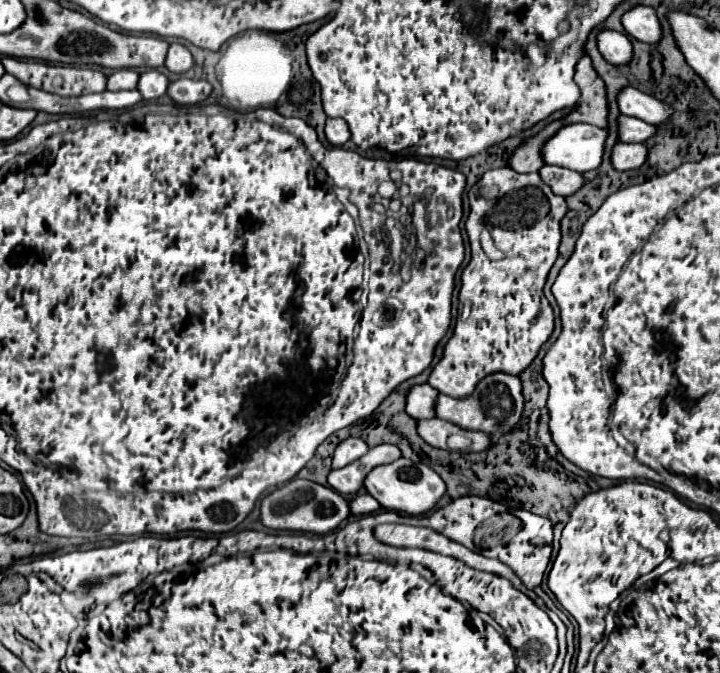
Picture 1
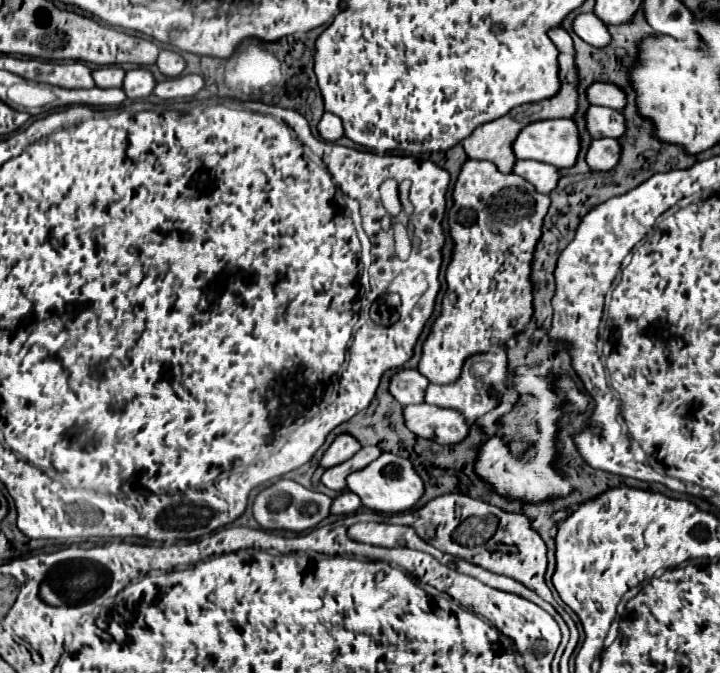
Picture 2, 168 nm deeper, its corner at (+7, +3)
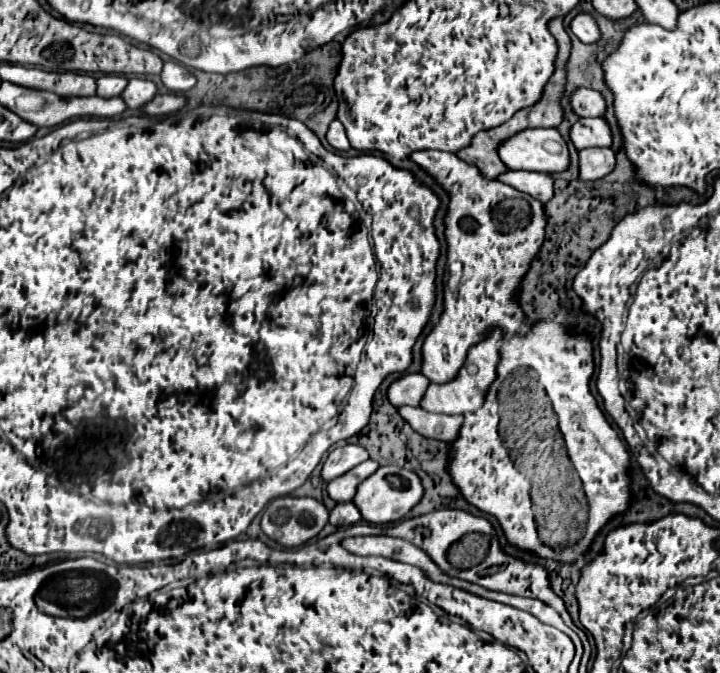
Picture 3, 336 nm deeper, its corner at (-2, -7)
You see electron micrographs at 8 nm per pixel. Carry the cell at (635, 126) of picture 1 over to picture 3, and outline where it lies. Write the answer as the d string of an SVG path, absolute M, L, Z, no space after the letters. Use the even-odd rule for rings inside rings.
M579 118L569 136L577 150L589 146L611 146L611 130L603 118Z

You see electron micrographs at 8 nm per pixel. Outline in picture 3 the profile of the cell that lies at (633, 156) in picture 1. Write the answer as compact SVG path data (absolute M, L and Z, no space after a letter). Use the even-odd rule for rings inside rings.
M585 148L579 152L579 178L599 180L615 168L615 154L611 148Z

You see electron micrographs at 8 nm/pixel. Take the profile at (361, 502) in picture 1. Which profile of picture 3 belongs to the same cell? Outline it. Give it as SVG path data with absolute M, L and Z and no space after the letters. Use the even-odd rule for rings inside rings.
M345 502L345 504L337 504L331 510L329 522L333 526L337 526L337 528L345 528L345 526L361 522L361 514L359 514L359 510L357 510L357 506L353 502Z

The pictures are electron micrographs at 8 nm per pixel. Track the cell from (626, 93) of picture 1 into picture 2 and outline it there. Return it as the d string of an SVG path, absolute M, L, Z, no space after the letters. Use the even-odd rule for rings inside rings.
M602 82L592 84L588 88L588 100L590 100L590 104L608 106L614 110L626 108L626 92L616 84L602 84Z

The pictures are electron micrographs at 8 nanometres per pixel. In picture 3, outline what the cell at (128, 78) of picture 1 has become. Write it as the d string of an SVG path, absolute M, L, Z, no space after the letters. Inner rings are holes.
M99 76L97 78L97 94L103 98L121 96L127 86L127 78L123 76Z

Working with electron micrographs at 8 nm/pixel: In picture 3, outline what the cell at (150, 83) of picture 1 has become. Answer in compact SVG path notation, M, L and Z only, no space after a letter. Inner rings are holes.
M131 78L127 88L123 90L123 100L127 102L129 108L137 110L141 108L145 102L149 102L153 96L157 94L157 88L151 80L141 80L141 78Z

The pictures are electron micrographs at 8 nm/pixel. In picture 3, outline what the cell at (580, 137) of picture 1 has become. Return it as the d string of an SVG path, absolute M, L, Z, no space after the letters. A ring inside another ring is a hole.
M527 128L501 142L497 152L509 170L553 174L569 166L567 144L555 128Z

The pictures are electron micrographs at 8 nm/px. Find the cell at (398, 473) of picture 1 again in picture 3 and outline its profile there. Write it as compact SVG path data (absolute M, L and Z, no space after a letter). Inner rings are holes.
M381 466L375 474L371 474L363 484L359 484L357 494L353 498L361 516L369 524L391 524L401 520L423 496L421 480L415 472L403 470L399 466Z

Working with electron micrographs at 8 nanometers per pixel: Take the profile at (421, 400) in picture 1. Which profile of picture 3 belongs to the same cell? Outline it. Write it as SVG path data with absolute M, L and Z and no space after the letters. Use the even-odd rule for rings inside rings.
M403 374L387 388L387 398L393 406L419 406L429 380L423 374Z

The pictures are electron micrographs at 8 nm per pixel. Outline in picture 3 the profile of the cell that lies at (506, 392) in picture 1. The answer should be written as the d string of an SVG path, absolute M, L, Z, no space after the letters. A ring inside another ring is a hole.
M491 330L479 346L471 346L467 352L463 370L459 370L459 376L455 376L451 382L439 386L439 384L429 384L427 394L421 398L421 408L427 412L437 412L437 414L449 414L449 412L477 412L485 400L489 384L495 380L495 368L499 362L499 342L503 338L503 330Z

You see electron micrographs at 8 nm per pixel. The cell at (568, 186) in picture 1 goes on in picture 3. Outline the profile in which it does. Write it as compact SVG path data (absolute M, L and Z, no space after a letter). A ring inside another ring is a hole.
M507 170L505 174L499 176L499 182L509 184L519 192L537 198L541 204L545 204L547 198L553 198L553 180L549 174L543 174L543 172Z

